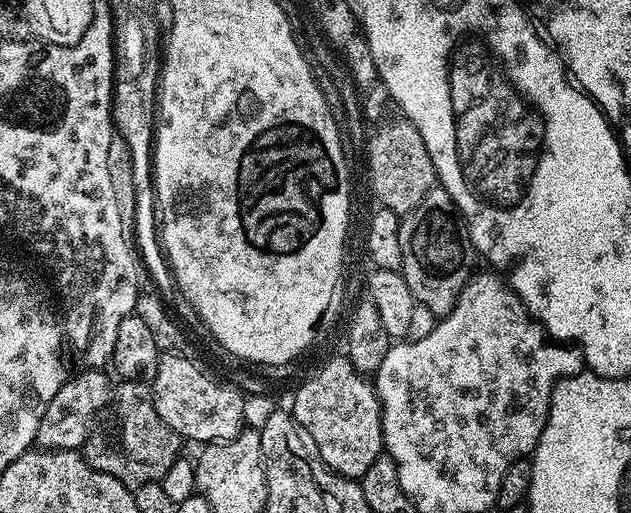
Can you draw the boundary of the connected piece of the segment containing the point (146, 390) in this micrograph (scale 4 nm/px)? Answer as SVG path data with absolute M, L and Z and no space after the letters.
M121 380L118 385L112 389L111 399L90 427L83 455L95 470L111 474L111 478L119 478L119 482L136 490L147 482L161 481L171 462L175 462L182 451L183 440L171 426L167 426L167 422L163 422L163 418L159 418L148 383Z

